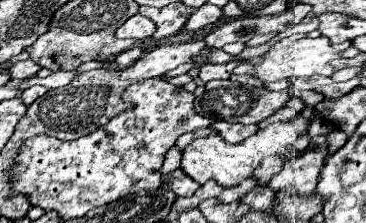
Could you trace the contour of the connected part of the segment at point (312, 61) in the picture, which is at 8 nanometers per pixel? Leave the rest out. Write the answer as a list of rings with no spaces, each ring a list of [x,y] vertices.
[[[303,37],[303,39],[281,39],[275,43],[265,55],[263,63],[255,65],[255,77],[261,81],[279,81],[279,79],[293,79],[293,77],[307,77],[307,75],[325,75],[331,77],[335,73],[331,61],[341,57],[341,51],[335,49],[329,39],[325,37]]]

